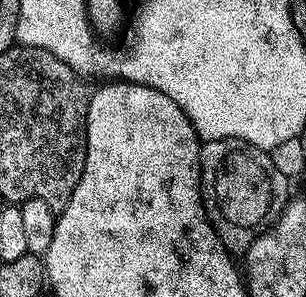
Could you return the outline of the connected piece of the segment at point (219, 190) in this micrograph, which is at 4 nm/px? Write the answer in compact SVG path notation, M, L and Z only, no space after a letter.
M236 139L207 141L200 149L200 195L220 241L233 254L247 252L261 232L269 231L287 206L289 177L274 166L271 155Z

